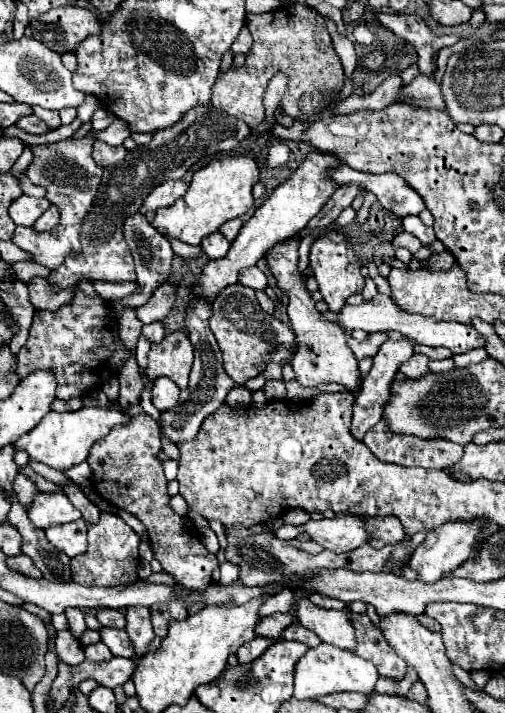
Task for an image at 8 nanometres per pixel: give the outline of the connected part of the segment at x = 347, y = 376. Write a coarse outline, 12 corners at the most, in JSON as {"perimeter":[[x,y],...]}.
{"perimeter":[[299,236],[267,252],[289,294],[295,382],[359,384],[343,328],[325,320],[297,272]]}

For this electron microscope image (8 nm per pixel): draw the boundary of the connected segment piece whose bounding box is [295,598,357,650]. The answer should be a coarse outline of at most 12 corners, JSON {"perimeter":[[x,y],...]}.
{"perimeter":[[307,598],[295,606],[297,622],[321,642],[357,646],[349,608],[325,610]]}

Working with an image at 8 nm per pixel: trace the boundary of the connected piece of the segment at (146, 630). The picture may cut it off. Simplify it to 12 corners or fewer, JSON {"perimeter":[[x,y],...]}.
{"perimeter":[[147,606],[125,608],[125,630],[139,658],[155,638]]}

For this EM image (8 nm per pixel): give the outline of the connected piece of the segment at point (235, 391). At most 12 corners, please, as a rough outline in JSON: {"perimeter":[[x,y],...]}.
{"perimeter":[[243,385],[232,388],[226,403],[233,408],[250,405],[252,392]]}

